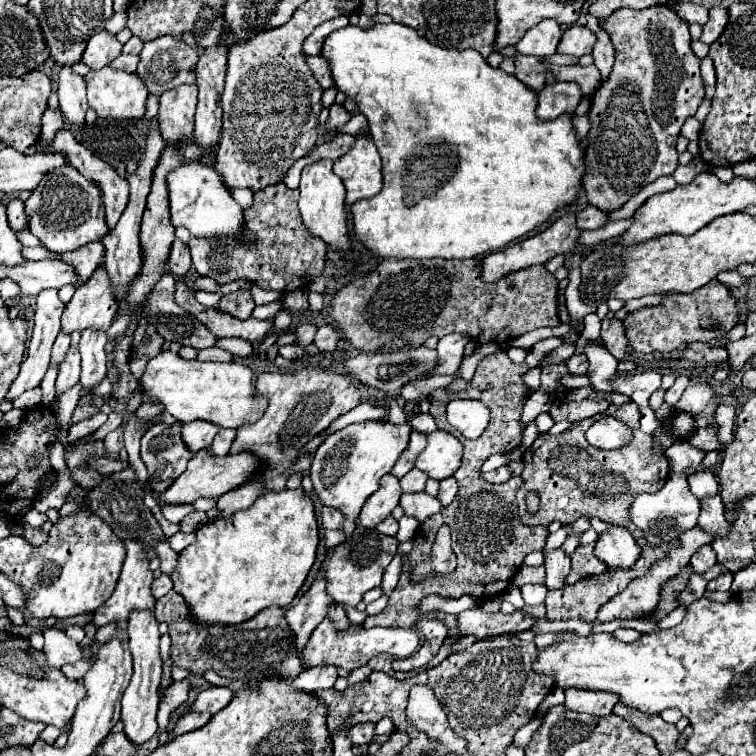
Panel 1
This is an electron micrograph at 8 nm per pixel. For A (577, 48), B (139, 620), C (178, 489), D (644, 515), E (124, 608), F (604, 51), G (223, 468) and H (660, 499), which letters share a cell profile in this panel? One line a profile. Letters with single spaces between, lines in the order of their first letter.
A
B
C G
D H
E
F

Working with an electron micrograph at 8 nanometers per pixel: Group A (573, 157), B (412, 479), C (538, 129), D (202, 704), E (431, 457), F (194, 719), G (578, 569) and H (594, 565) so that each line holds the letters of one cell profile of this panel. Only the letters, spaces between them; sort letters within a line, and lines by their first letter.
A C
B
D
E
F
G H

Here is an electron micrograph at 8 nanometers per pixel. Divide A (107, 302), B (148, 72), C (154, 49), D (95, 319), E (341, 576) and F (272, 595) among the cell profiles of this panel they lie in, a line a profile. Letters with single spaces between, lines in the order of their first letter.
A D
B C
E
F

